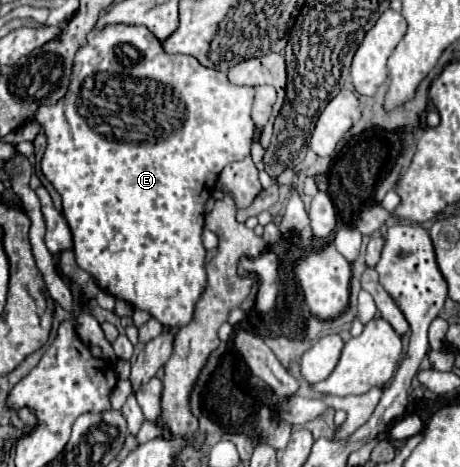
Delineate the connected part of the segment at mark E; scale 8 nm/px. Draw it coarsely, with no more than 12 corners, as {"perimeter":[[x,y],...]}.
{"perimeter":[[107,25],[39,107],[77,265],[161,325],[253,87]]}

